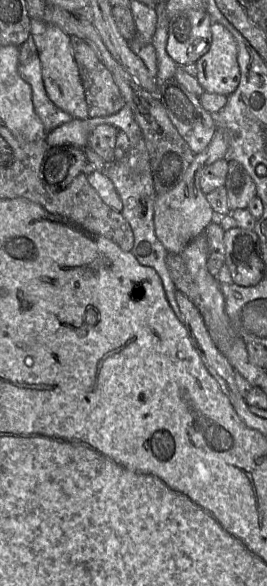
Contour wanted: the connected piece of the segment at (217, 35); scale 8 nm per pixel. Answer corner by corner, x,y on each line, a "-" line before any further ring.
211,24
211,43
206,54
194,64
196,78
206,93
229,96
240,83
237,44
233,35
221,24

